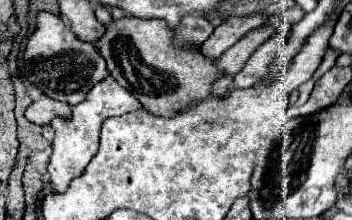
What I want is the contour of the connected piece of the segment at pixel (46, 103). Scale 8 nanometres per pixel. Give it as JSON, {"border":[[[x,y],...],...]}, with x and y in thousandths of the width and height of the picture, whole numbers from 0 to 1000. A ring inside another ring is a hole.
{"border":[[[116,432],[116,450],[94,459],[71,495],[71,532],[88,559],[105,559],[105,568],[134,568],[134,559],[145,559],[151,532],[173,532],[173,523],[190,532],[196,514],[202,514],[202,477],[156,459],[145,441],[134,441],[134,432]]]}

